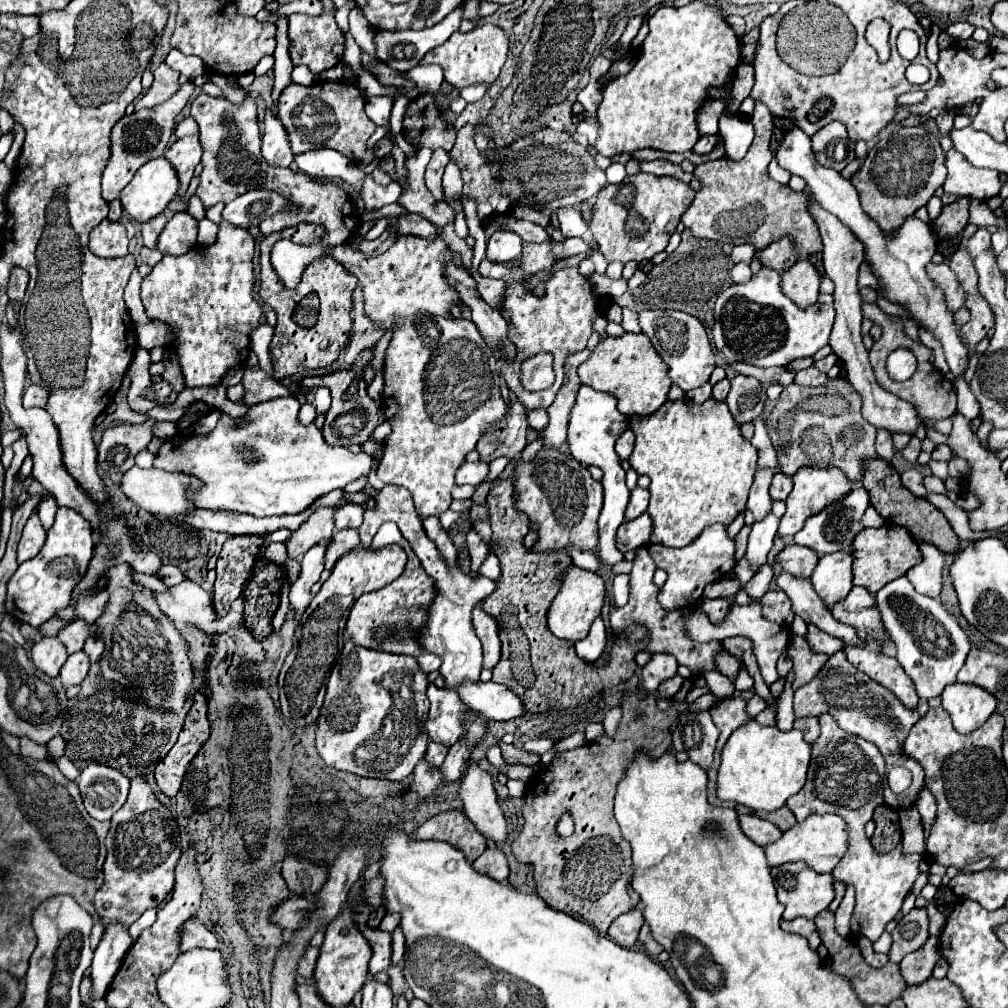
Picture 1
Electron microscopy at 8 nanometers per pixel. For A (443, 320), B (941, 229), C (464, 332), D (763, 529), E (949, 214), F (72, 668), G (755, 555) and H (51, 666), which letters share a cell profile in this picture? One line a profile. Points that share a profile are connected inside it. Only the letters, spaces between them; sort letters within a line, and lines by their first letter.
A C
B E
D G
F
H

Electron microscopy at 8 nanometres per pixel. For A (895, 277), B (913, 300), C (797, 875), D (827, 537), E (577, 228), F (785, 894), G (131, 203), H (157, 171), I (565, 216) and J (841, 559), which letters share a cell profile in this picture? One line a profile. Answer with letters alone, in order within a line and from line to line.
A B
C F
D
E I
G H
J

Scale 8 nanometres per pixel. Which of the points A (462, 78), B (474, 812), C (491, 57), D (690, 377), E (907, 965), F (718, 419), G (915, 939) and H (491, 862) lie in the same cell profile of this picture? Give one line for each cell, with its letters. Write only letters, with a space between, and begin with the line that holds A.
A C
B
D
E
F
G
H

